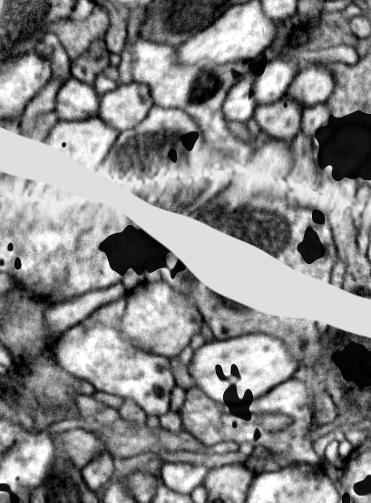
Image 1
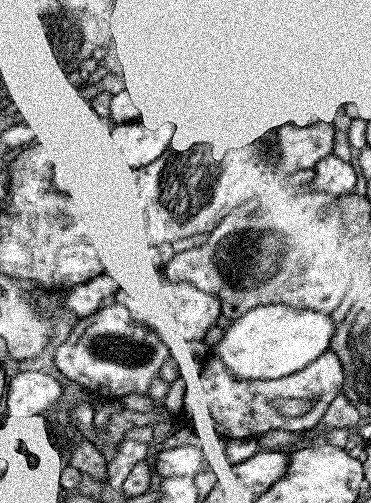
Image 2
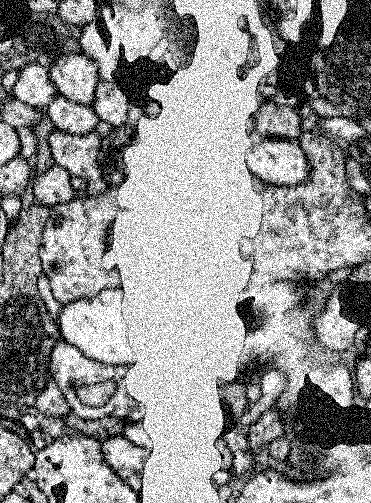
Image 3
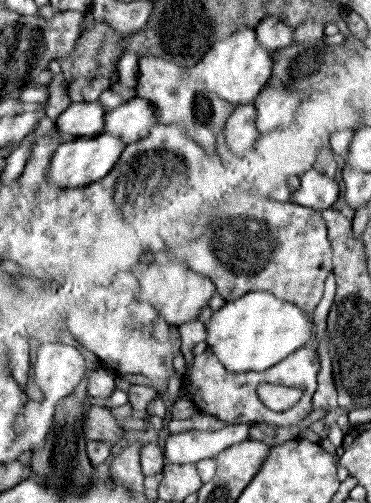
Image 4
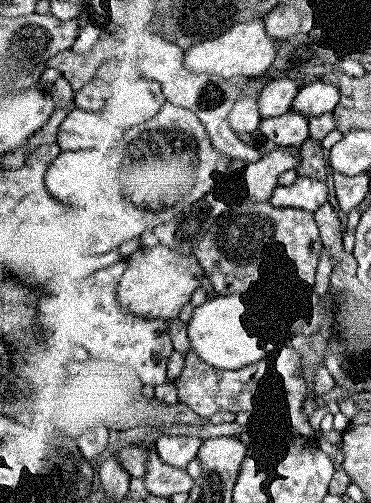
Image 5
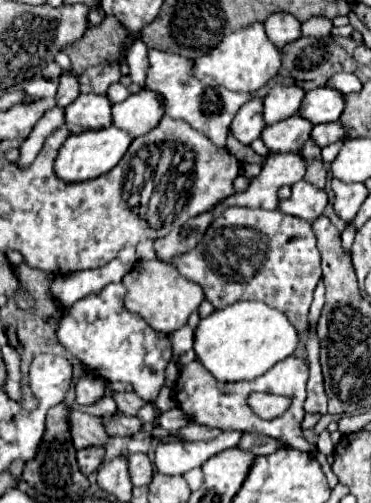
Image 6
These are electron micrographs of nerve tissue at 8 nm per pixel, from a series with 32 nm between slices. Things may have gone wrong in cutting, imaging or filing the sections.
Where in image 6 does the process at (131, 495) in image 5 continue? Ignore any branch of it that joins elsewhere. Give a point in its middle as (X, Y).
(139, 500)

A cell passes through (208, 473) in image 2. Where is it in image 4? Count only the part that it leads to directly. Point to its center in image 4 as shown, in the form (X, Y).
(207, 468)

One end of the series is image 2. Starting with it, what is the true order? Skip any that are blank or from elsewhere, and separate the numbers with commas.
2, 3, 4, 6, 1, 5

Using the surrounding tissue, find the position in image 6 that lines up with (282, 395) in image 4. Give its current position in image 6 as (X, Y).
(272, 403)

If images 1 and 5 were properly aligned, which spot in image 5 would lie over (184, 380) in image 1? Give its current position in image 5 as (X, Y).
(183, 344)

